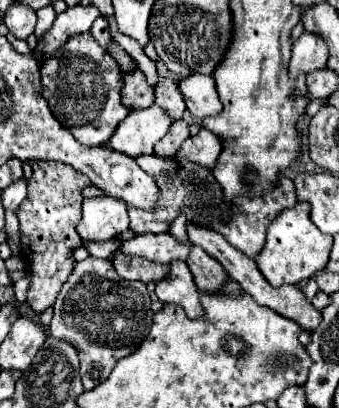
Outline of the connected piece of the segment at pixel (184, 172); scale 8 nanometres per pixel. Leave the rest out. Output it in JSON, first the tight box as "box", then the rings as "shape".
{"box":[130,164,296,258],"shape":[[[186,164],[178,168],[176,176],[158,176],[156,178],[160,186],[160,200],[158,200],[158,212],[142,212],[140,208],[130,208],[130,230],[134,234],[146,234],[146,232],[168,232],[170,222],[184,212],[188,222],[210,228],[218,234],[222,234],[234,248],[244,252],[248,258],[256,258],[264,244],[266,244],[266,230],[270,222],[284,210],[296,204],[296,190],[294,182],[286,176],[280,176],[280,184],[274,192],[262,196],[262,198],[238,198],[234,206],[222,204],[222,192],[218,182],[212,176],[212,170],[198,168],[194,164]]]}

